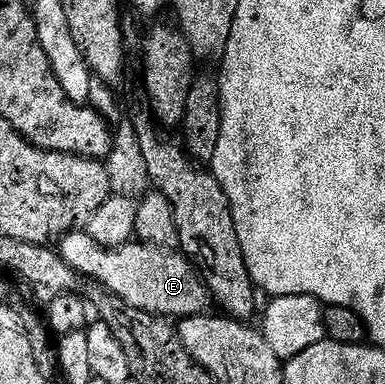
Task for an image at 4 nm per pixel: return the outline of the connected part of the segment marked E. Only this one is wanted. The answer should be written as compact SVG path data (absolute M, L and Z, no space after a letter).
M71 231L61 238L60 244L60 256L64 263L68 263L68 267L72 267L74 272L81 275L83 278L91 277L98 285L103 285L105 292L111 297L118 297L124 304L132 306L133 309L139 309L145 313L153 313L155 317L165 317L167 319L181 319L183 317L196 317L207 312L206 304L211 304L212 298L208 290L206 290L206 284L202 282L201 277L198 276L197 269L191 265L189 259L182 256L181 252L174 249L161 249L155 245L144 245L141 243L131 243L128 245L122 245L118 249L106 249L100 243L96 243L85 231Z

